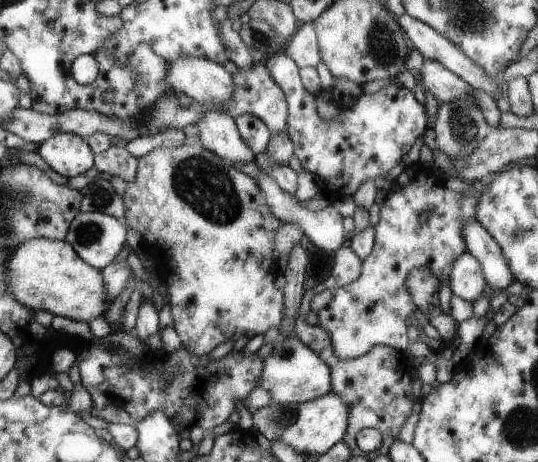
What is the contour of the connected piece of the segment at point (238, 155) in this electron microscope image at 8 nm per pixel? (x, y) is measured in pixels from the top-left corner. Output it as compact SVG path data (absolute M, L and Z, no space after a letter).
M209 111L196 124L198 134L195 139L222 159L247 163L254 160L254 152L244 143L236 122L225 113Z

